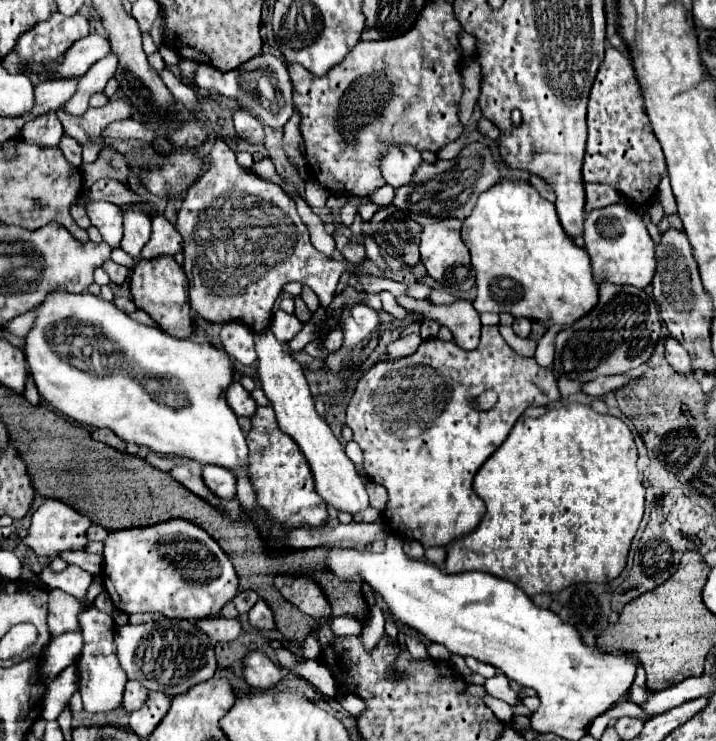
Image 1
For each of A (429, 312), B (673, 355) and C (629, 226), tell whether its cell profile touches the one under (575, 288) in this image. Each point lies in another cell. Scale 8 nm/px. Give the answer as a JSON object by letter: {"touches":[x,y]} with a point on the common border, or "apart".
{"A":{"touches":[474,307]},"B":"apart","C":{"touches":[590,267]}}

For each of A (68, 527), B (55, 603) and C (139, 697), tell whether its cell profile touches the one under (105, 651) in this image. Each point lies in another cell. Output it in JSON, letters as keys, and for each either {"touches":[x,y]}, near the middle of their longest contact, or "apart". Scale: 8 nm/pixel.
{"A":"apart","B":{"touches":[79,612]},"C":{"touches":[123,692]}}

